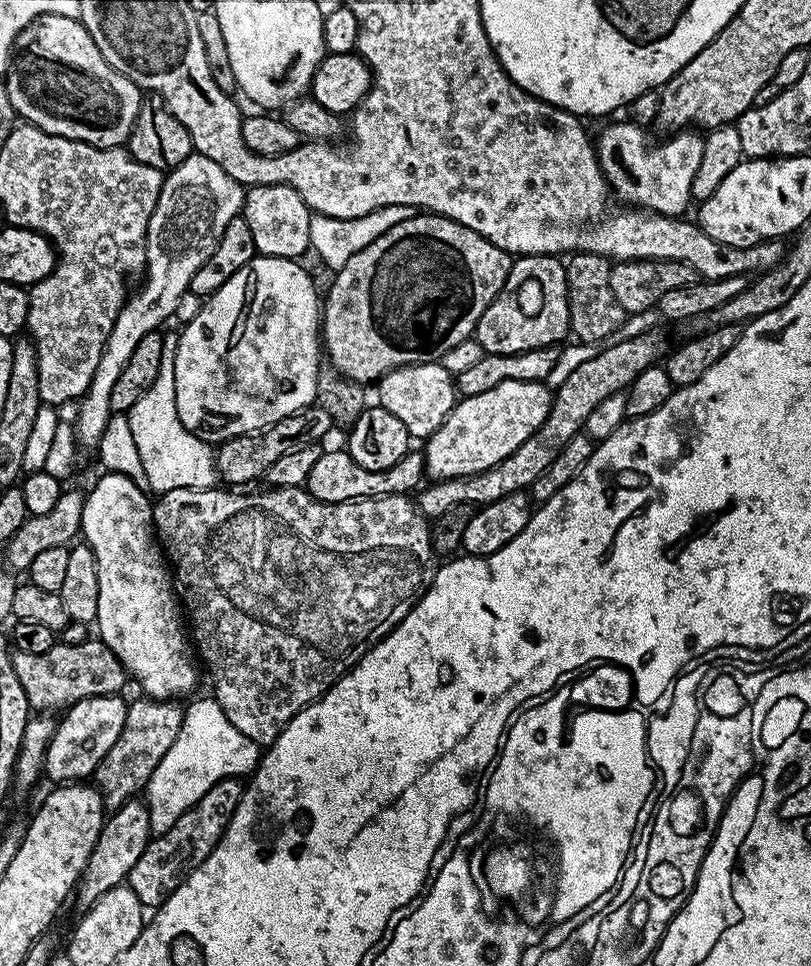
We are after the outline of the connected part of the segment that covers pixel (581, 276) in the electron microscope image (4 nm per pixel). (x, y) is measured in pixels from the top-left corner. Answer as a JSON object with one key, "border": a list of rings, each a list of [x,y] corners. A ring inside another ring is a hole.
{"border":[[[576,252],[567,257],[564,273],[568,282],[568,326],[577,341],[603,345],[611,341],[625,324],[624,308],[618,306],[618,298],[614,298],[614,290],[610,290],[612,265],[613,261],[607,256],[593,252]]]}

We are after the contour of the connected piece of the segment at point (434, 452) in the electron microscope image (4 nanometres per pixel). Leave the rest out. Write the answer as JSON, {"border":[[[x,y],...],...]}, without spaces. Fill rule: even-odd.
{"border":[[[507,380],[502,386],[494,386],[494,390],[486,390],[486,394],[474,394],[457,399],[452,407],[452,413],[434,430],[434,434],[427,437],[426,446],[423,445],[424,466],[427,475],[433,481],[449,480],[459,476],[472,476],[475,472],[490,470],[502,462],[502,458],[510,458],[542,422],[546,422],[546,414],[552,405],[553,393],[544,382],[514,382]]]}

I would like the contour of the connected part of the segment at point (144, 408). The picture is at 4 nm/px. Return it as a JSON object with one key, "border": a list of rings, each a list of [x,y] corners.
{"border":[[[165,346],[154,386],[150,386],[150,390],[146,390],[146,394],[142,394],[126,413],[134,443],[138,446],[138,458],[142,458],[142,470],[146,470],[148,488],[156,494],[179,488],[211,488],[218,480],[213,445],[186,430],[178,418],[174,390],[175,357],[175,347]]]}

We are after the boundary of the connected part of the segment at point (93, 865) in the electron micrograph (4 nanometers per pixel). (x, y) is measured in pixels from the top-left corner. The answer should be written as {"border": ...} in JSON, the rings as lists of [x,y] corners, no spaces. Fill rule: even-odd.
{"border":[[[133,798],[127,800],[122,806],[118,806],[105,819],[102,830],[98,834],[98,842],[94,842],[94,850],[86,862],[84,872],[74,889],[74,901],[80,910],[87,910],[106,894],[106,890],[114,890],[121,887],[127,881],[130,874],[130,866],[138,862],[142,850],[146,850],[148,841],[154,833],[150,826],[150,814],[147,803],[143,799]]]}

